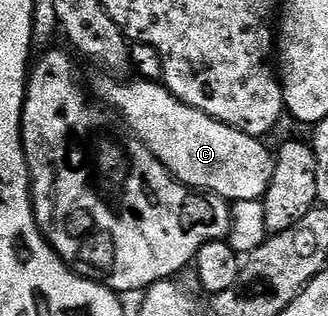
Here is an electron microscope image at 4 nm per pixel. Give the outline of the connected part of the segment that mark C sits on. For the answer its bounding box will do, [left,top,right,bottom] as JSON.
[90,74,276,202]

